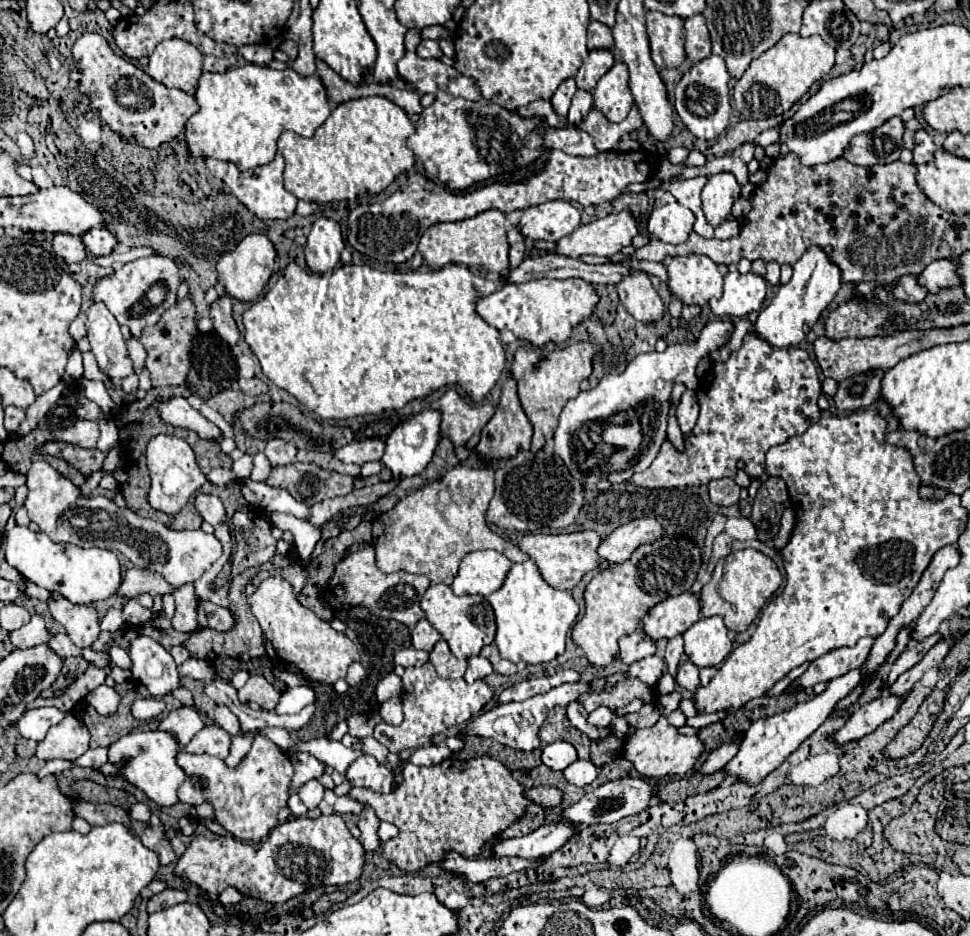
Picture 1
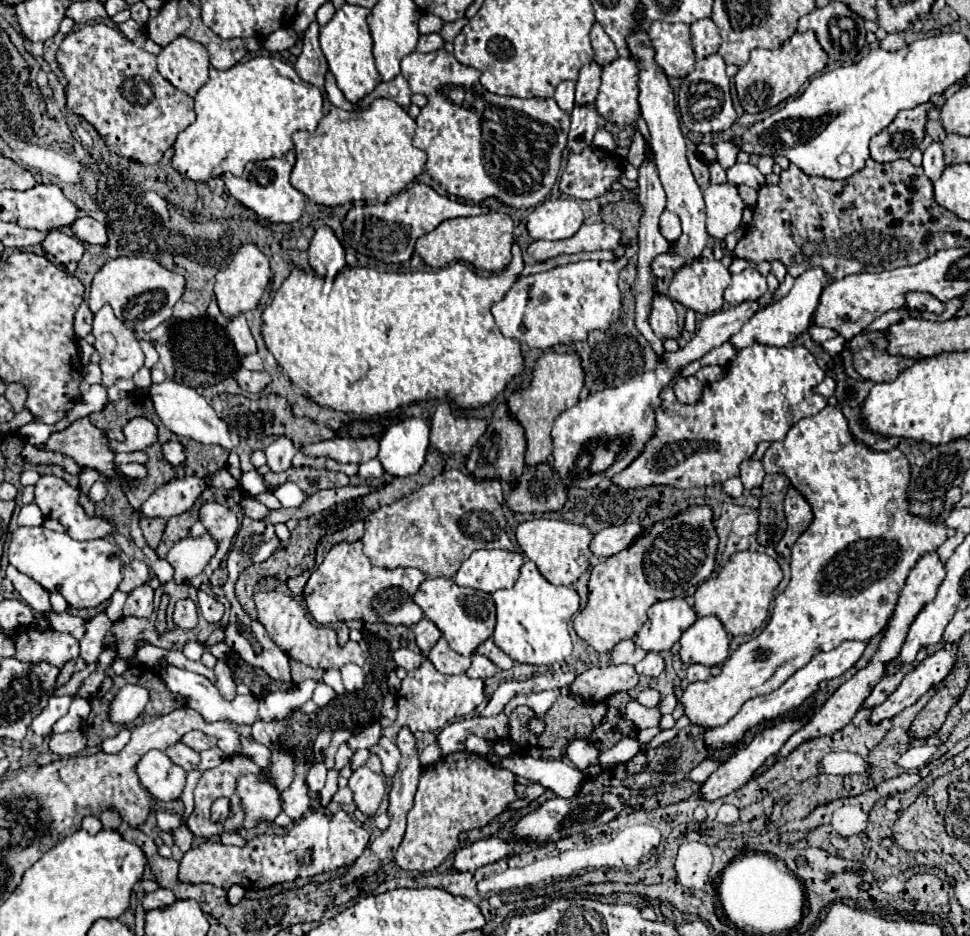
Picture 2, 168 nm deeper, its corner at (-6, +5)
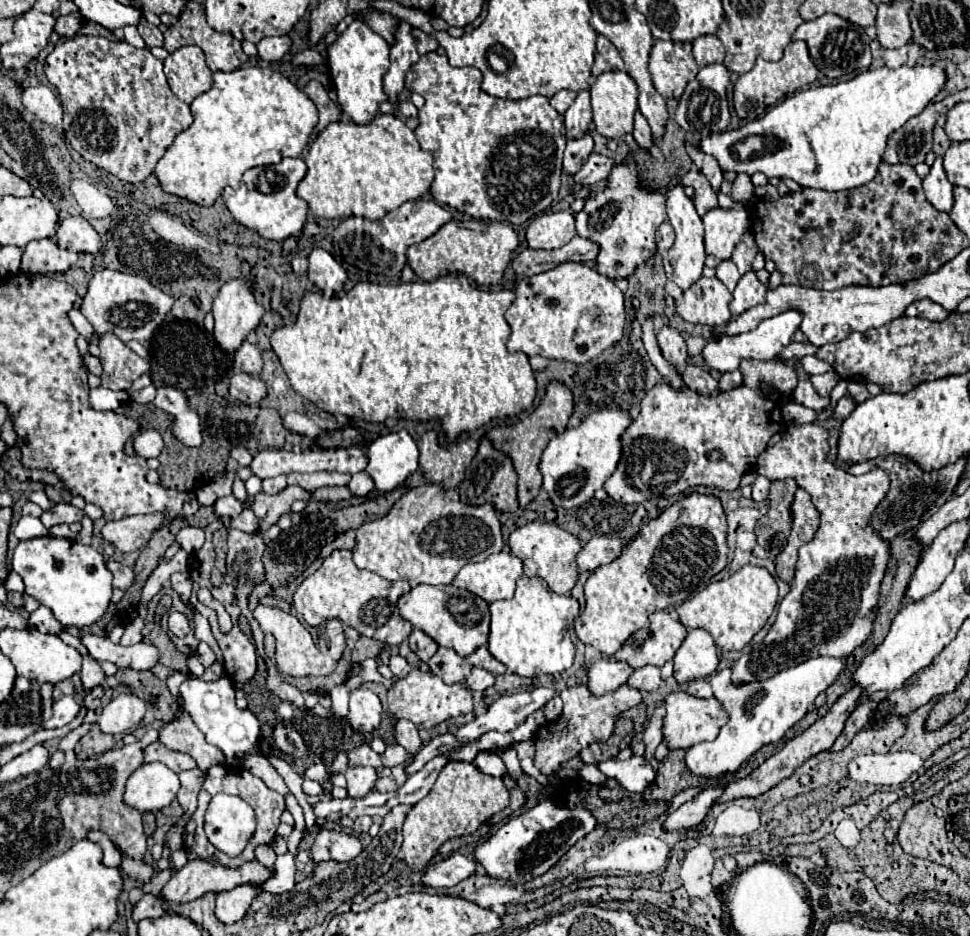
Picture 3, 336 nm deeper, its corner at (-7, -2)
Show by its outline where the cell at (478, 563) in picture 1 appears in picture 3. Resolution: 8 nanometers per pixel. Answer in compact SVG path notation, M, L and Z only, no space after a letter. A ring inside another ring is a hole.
M497 552L481 562L463 566L453 584L477 594L491 604L495 600L511 598L521 574L521 560L515 554Z

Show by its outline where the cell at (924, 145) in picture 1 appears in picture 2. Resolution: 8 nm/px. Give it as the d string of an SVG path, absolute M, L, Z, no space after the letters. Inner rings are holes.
M932 143L926 151L924 151L924 161L922 161L922 169L924 175L928 175L930 181L936 181L942 173L944 173L944 153L942 153L942 145L940 143Z

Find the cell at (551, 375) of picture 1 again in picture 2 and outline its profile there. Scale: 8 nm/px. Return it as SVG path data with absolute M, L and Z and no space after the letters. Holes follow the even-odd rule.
M546 351L534 367L534 377L528 389L520 389L508 397L506 407L508 413L524 427L526 433L526 465L534 467L540 463L546 463L548 455L552 453L552 437L550 429L554 419L566 411L568 407L574 407L578 403L578 395L584 387L584 371L580 365L580 359L576 353L554 353Z

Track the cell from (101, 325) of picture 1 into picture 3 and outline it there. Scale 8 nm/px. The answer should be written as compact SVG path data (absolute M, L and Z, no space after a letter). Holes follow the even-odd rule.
M105 332L99 338L101 350L101 386L109 390L129 390L131 384L149 372L149 362L137 356L125 342L121 342L113 332Z

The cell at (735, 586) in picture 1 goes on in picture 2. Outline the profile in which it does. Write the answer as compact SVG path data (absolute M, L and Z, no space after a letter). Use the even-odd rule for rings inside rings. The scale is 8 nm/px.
M740 551L730 557L730 561L720 569L718 575L710 577L696 589L692 607L698 617L706 615L718 617L724 629L734 637L750 635L768 617L770 601L774 599L774 589L778 587L780 581L782 569L772 557L756 551Z

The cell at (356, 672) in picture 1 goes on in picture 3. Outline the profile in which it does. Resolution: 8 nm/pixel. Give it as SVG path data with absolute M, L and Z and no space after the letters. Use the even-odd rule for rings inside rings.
M361 686L349 694L349 722L358 733L372 733L381 722L384 712L379 697L371 690Z

